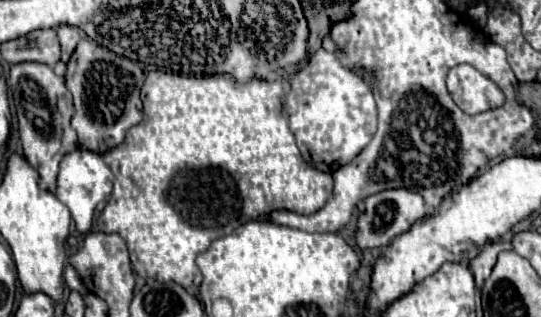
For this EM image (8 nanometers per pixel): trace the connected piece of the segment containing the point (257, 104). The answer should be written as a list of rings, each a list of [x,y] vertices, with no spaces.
[[[150,71],[146,77],[146,83],[142,87],[142,103],[144,103],[144,121],[140,125],[134,125],[128,129],[126,139],[122,145],[110,149],[108,153],[102,155],[104,163],[114,171],[116,181],[122,187],[122,193],[114,193],[112,199],[108,201],[106,209],[100,213],[98,217],[98,229],[104,233],[118,233],[130,251],[130,261],[136,269],[138,275],[146,275],[158,281],[174,281],[182,287],[186,287],[186,291],[190,291],[192,295],[198,295],[198,287],[202,283],[202,273],[196,265],[196,257],[198,253],[206,251],[210,247],[210,243],[214,239],[220,239],[228,233],[232,233],[236,227],[266,217],[270,211],[276,209],[290,209],[294,213],[316,213],[318,209],[324,207],[324,203],[328,201],[334,181],[330,173],[322,173],[314,167],[310,167],[294,141],[292,131],[288,129],[288,117],[284,113],[284,87],[280,81],[264,81],[264,79],[250,79],[248,83],[238,83],[234,77],[230,75],[204,75],[204,77],[182,77],[182,75],[174,75],[174,73],[162,73],[162,71]]]

